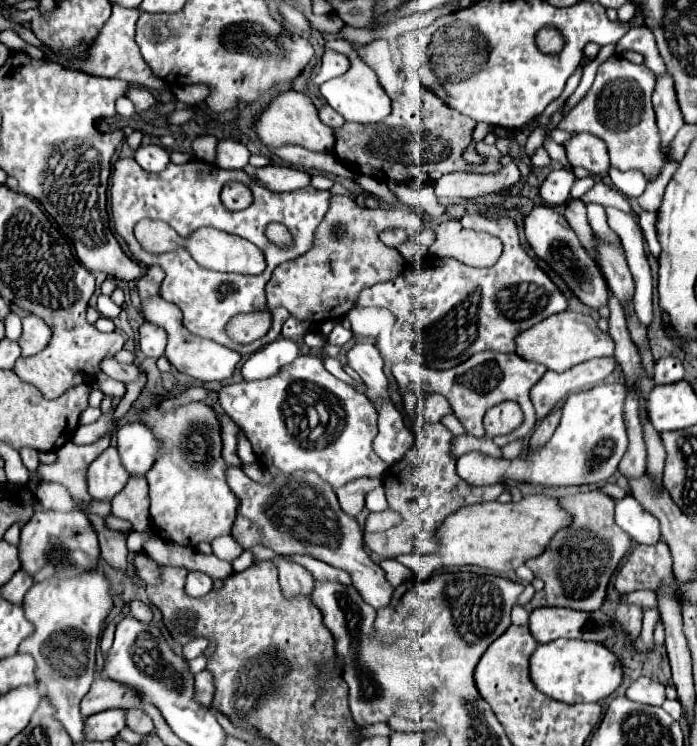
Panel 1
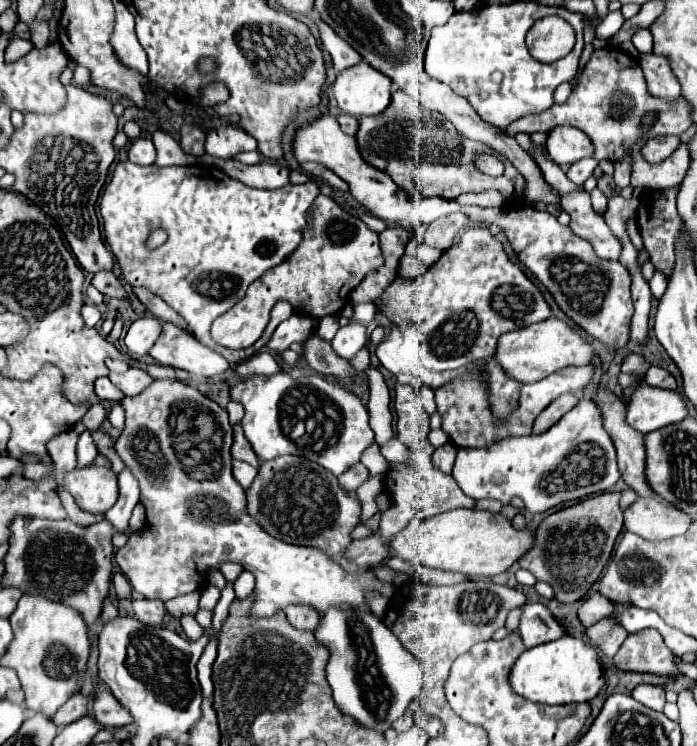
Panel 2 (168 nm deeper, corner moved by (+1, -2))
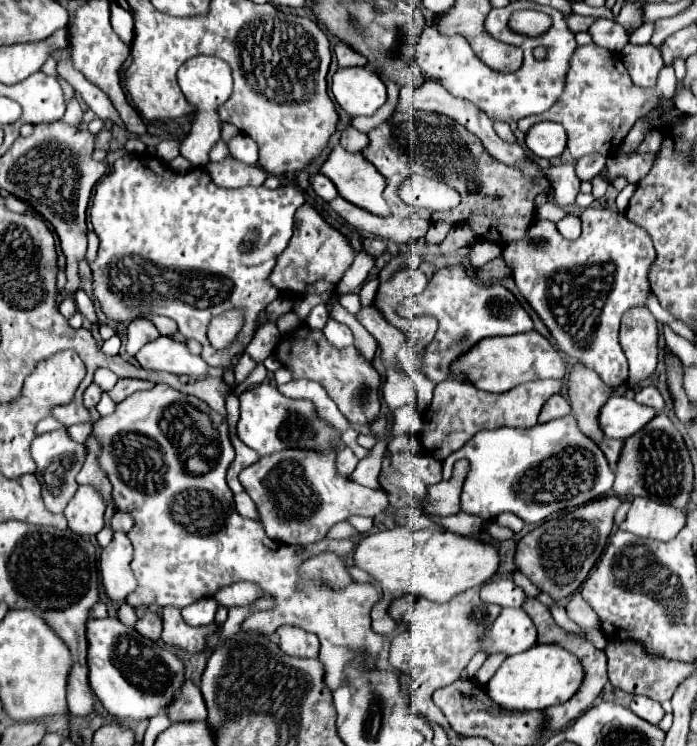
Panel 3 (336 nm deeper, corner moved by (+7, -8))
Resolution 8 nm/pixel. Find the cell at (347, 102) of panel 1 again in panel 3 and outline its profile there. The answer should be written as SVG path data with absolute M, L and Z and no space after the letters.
M370 67L338 69L332 79L332 93L352 117L374 115L386 103L386 85Z

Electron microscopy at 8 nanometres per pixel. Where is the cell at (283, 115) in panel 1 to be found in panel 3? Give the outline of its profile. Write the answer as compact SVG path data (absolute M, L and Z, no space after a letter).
M336 145L320 171L336 185L338 195L344 197L346 201L350 201L352 205L356 205L360 209L366 209L374 215L382 215L382 217L390 215L390 207L382 197L382 191L386 187L386 179L376 171L376 167L372 163L368 163L364 159L362 153L348 153L340 145Z

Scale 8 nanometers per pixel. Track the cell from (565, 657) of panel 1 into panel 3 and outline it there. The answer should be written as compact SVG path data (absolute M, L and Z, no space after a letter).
M550 643L534 645L524 653L506 657L500 669L494 673L494 677L486 683L486 691L490 693L492 701L504 709L536 711L568 701L582 685L582 673L584 671L580 661L570 651Z

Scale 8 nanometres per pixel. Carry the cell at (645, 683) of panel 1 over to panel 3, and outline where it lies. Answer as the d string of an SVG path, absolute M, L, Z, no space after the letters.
M642 695L632 699L630 709L632 709L634 715L642 717L644 721L648 721L648 723L652 723L652 725L658 725L658 723L662 721L662 717L664 717L662 705L660 705L658 701L654 701L654 699L650 699L650 697L642 697Z

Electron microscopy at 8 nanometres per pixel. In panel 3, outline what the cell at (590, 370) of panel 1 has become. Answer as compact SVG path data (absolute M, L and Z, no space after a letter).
M446 379L436 385L434 399L428 411L424 413L420 443L426 453L430 453L438 461L444 461L450 453L458 451L472 435L476 435L482 429L534 427L538 423L538 413L542 405L548 401L548 397L552 397L554 393L560 393L562 387L564 383L560 379L544 379L544 381L522 383L506 393L494 395L494 393L484 393L476 387L470 387L470 383L458 383L454 379Z

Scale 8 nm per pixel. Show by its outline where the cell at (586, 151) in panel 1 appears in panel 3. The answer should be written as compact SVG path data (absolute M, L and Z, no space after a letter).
M552 121L538 123L526 133L526 147L544 159L556 159L566 149L566 131Z

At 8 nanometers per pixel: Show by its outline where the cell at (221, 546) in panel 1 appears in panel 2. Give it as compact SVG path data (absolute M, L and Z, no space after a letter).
M226 561L224 565L220 565L220 571L222 571L222 575L228 581L236 581L236 577L242 573L242 565L240 563L232 563L232 561Z

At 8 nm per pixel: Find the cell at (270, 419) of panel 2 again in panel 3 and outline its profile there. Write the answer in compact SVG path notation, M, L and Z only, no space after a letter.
M256 385L240 395L240 419L238 419L238 437L252 447L258 455L272 455L276 451L294 447L294 449L316 449L322 453L332 451L330 441L340 437L328 423L318 419L314 405L304 399L284 397L272 385Z

